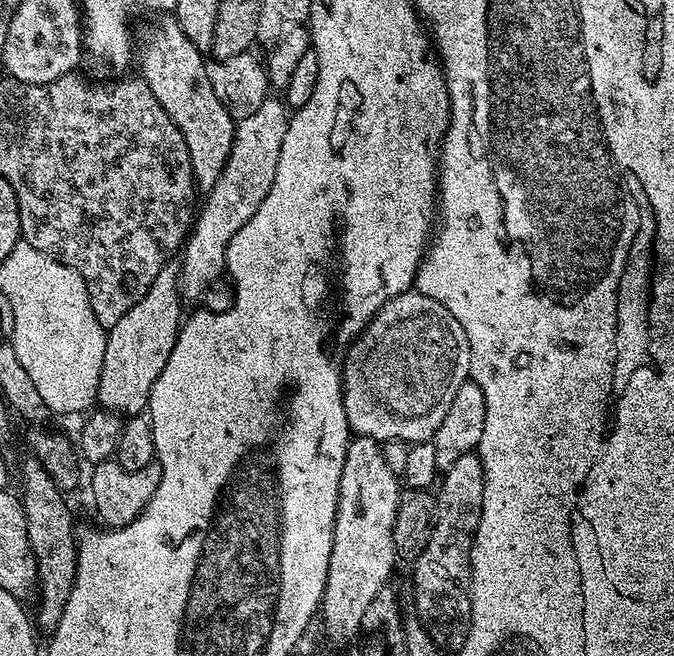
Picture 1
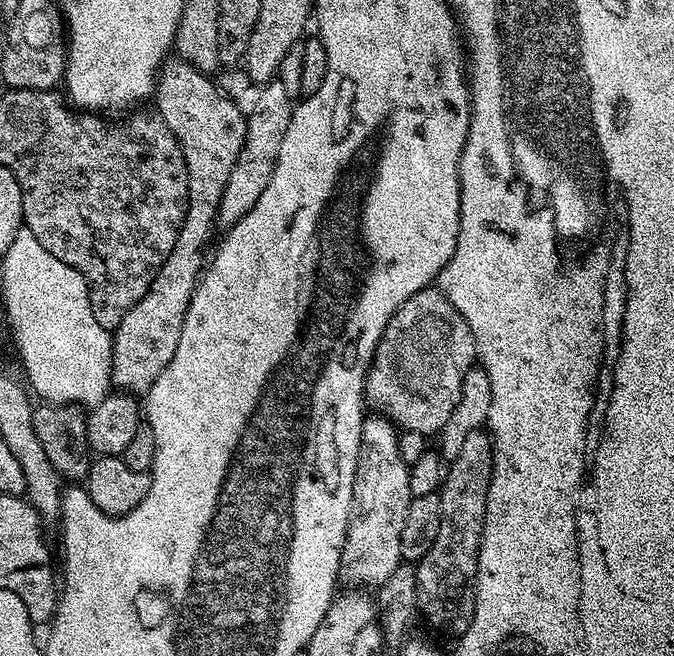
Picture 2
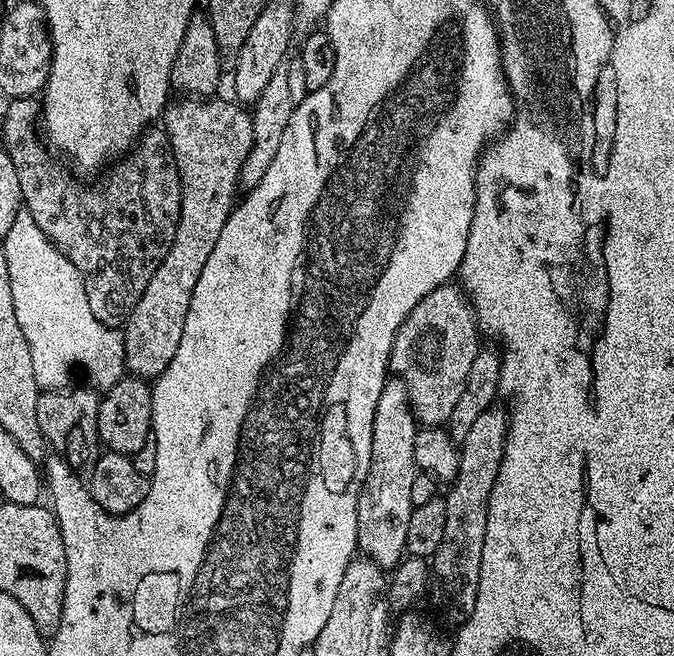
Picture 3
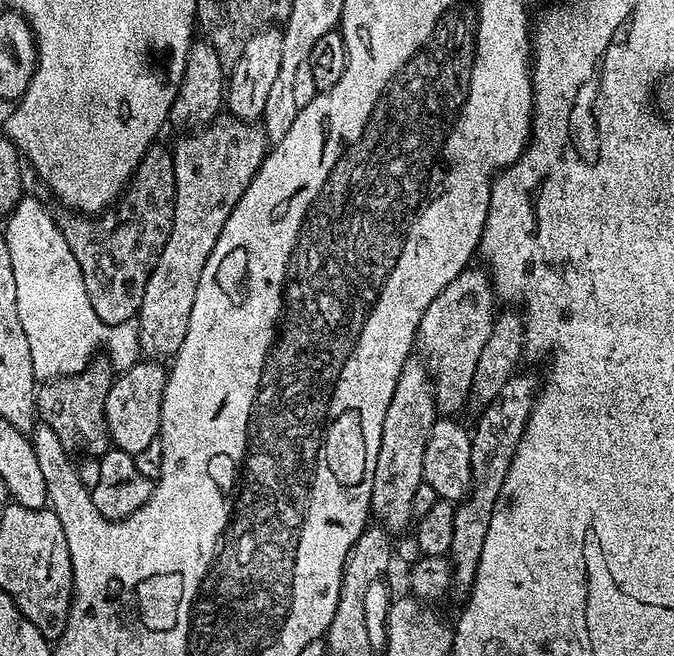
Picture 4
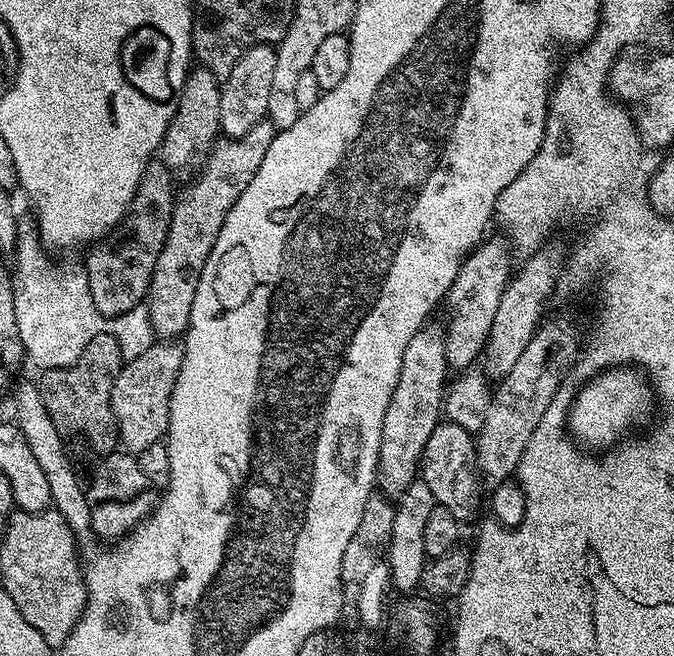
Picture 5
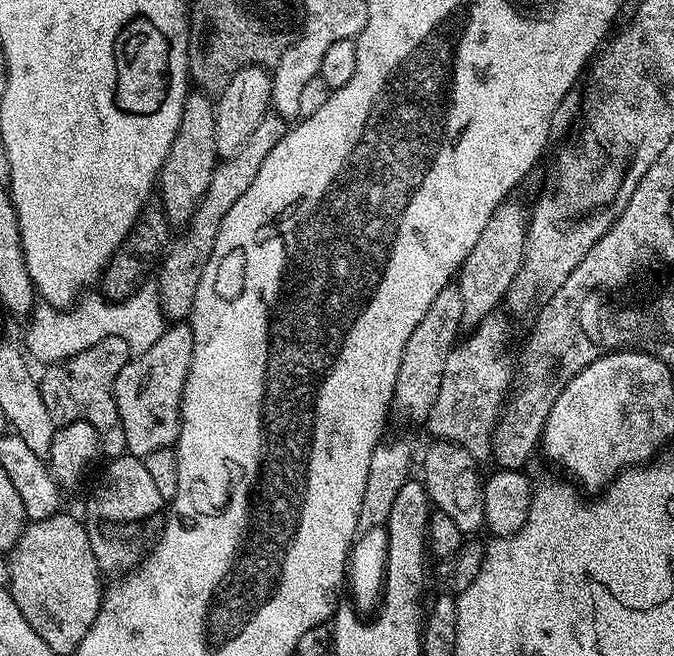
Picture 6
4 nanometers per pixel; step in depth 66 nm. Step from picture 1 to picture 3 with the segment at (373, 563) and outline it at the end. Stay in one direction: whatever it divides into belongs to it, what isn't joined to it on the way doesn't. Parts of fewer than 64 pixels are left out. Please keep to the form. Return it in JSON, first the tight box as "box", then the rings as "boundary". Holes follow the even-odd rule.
{"box":[356,378,418,570],"boundary":[[[396,378],[385,380],[374,412],[370,470],[364,489],[360,491],[356,535],[359,551],[385,570],[395,568],[406,555],[406,530],[410,527],[410,514],[414,507],[410,489],[414,487],[414,478],[418,474],[414,462],[417,427],[418,421],[408,403],[406,386]]]}

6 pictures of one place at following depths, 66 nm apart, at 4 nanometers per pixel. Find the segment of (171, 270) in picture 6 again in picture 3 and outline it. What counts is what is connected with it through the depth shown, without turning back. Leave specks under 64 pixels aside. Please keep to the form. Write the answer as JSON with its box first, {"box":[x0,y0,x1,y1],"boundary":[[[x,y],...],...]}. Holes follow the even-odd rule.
{"box":[122,98,254,381],"boundary":[[[180,98],[177,104],[176,101],[169,103],[162,113],[162,127],[167,132],[168,141],[174,150],[182,182],[182,202],[174,242],[170,242],[166,258],[162,258],[158,270],[154,270],[154,278],[150,278],[142,298],[138,298],[138,306],[134,306],[122,328],[125,369],[131,375],[139,376],[141,380],[155,381],[156,377],[166,370],[166,366],[170,366],[170,358],[174,358],[178,342],[182,342],[182,329],[186,327],[186,310],[190,310],[190,298],[194,294],[198,274],[202,274],[202,266],[206,266],[206,258],[210,258],[210,250],[214,250],[222,234],[222,226],[226,226],[226,218],[232,213],[238,200],[236,192],[238,193],[240,188],[240,171],[254,142],[254,126],[247,107],[231,99],[220,99]]]}

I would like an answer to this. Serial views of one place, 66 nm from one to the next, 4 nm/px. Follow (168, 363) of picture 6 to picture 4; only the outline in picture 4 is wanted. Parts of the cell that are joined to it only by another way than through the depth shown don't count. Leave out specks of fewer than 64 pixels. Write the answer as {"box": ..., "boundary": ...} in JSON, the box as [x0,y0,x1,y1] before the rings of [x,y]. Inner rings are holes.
{"box":[104,358,168,456],"boundary":[[[152,358],[137,362],[113,379],[110,390],[106,394],[104,409],[109,441],[132,456],[136,456],[138,450],[146,450],[146,446],[150,446],[150,442],[157,440],[160,435],[162,398],[168,381],[165,365],[160,364],[163,363]]]}

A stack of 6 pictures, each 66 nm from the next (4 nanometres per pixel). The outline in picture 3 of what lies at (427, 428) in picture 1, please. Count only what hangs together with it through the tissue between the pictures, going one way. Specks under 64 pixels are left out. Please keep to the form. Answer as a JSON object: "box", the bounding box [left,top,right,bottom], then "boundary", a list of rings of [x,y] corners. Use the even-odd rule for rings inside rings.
{"box":[390,282,482,425],"boundary":[[[449,282],[434,289],[418,302],[418,306],[414,306],[414,310],[410,310],[406,322],[402,322],[396,331],[390,368],[406,386],[408,403],[421,425],[447,425],[450,414],[454,414],[454,406],[458,406],[458,398],[462,398],[466,374],[470,374],[470,365],[474,363],[481,347],[482,333],[476,322],[476,313],[472,311],[467,295],[455,283]]]}

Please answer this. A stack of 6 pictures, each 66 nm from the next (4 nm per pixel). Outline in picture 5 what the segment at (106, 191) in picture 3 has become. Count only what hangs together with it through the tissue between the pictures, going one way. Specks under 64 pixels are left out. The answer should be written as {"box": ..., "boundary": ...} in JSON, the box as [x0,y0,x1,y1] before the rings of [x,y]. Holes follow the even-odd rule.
{"box":[82,164,174,316],"boundary":[[[149,164],[120,227],[112,229],[103,240],[97,240],[87,249],[88,257],[82,261],[82,267],[88,276],[90,298],[94,298],[94,306],[101,316],[121,316],[145,303],[152,271],[158,262],[158,254],[162,254],[162,246],[166,246],[170,230],[174,203],[172,180],[173,173],[166,165]]]}

